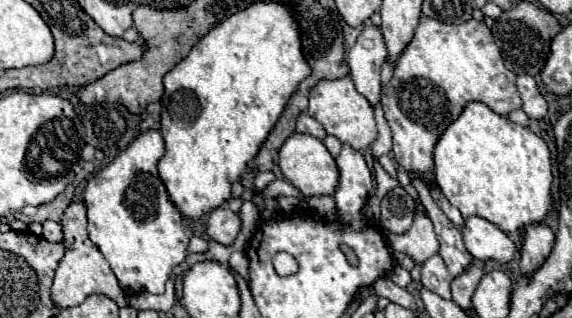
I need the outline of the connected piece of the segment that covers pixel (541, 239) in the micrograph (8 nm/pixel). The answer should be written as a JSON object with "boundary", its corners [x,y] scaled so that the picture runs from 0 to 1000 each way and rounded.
{"boundary":[[[946,701],[925,708],[918,720],[918,764],[911,783],[911,858],[918,871],[928,871],[960,808],[967,770],[970,770],[970,739],[960,714]]]}

